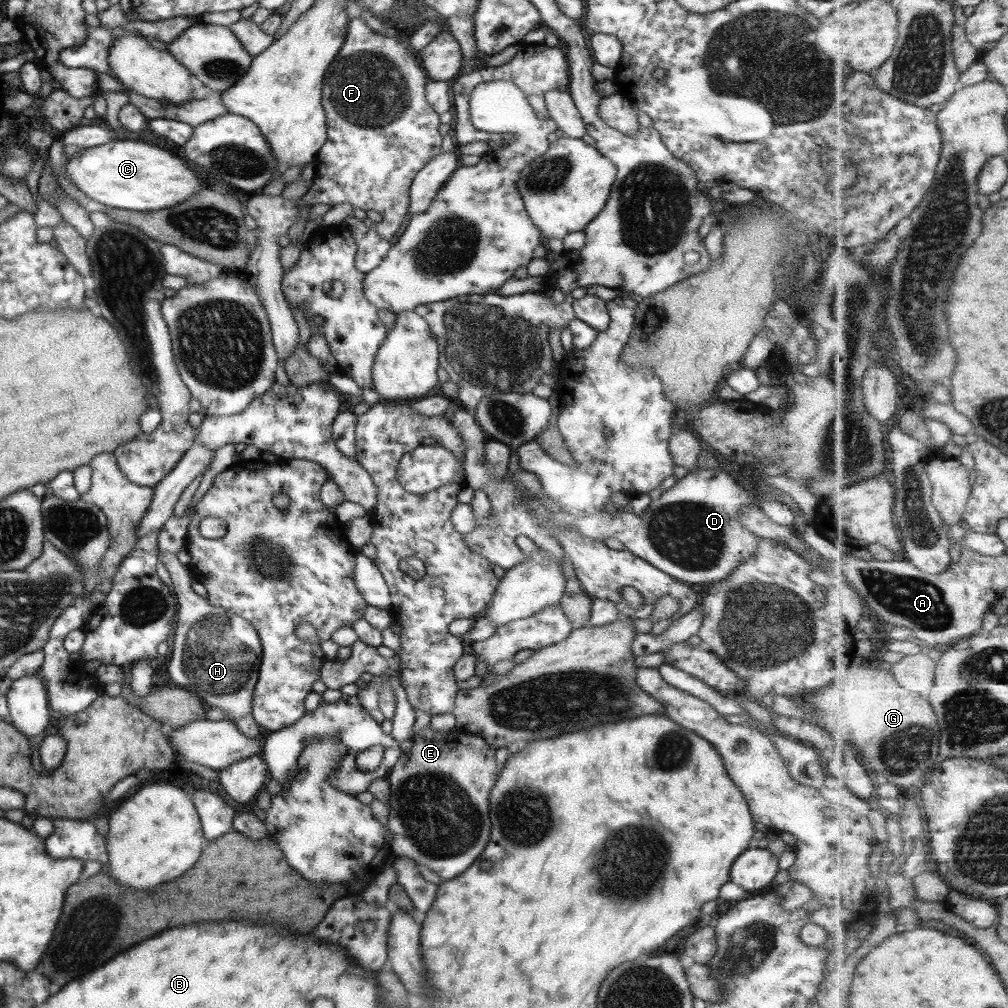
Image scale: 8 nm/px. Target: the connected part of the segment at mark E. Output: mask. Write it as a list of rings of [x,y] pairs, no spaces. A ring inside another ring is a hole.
[[[427,724],[414,736],[386,778],[391,790],[386,826],[391,840],[387,845],[396,858],[410,858],[415,864],[432,870],[442,881],[459,876],[476,861],[489,840],[487,800],[499,775],[493,756],[495,751],[480,736],[462,730],[435,732]]]

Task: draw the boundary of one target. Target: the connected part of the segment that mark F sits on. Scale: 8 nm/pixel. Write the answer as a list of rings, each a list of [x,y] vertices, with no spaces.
[[[361,17],[348,18],[344,41],[323,74],[320,103],[326,120],[326,140],[313,161],[316,172],[311,188],[302,197],[309,207],[347,203],[353,209],[381,214],[382,219],[374,229],[387,241],[397,232],[408,212],[411,181],[441,152],[438,114],[425,100],[427,76],[406,47],[397,37],[372,31]]]

